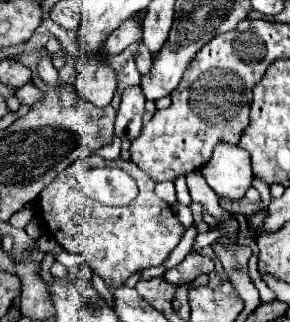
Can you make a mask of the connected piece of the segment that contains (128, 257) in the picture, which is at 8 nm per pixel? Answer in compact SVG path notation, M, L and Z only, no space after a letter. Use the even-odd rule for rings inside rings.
M97 154L89 158L81 158L61 176L49 184L37 198L39 206L39 216L43 224L47 226L47 232L71 254L83 256L85 264L103 278L103 282L109 288L123 286L123 282L133 276L137 270L147 268L147 266L161 266L163 260L169 256L169 252L179 244L181 236L185 234L183 224L173 216L165 214L161 218L153 216L153 210L171 210L163 200L153 196L155 182L137 168L137 164L127 162L127 172L137 180L139 186L139 196L125 208L101 208L101 210L91 210L89 214L77 214L77 174L81 176L81 170L89 170L93 166L107 166L109 162L117 160L105 160ZM121 236L121 240L119 240Z

